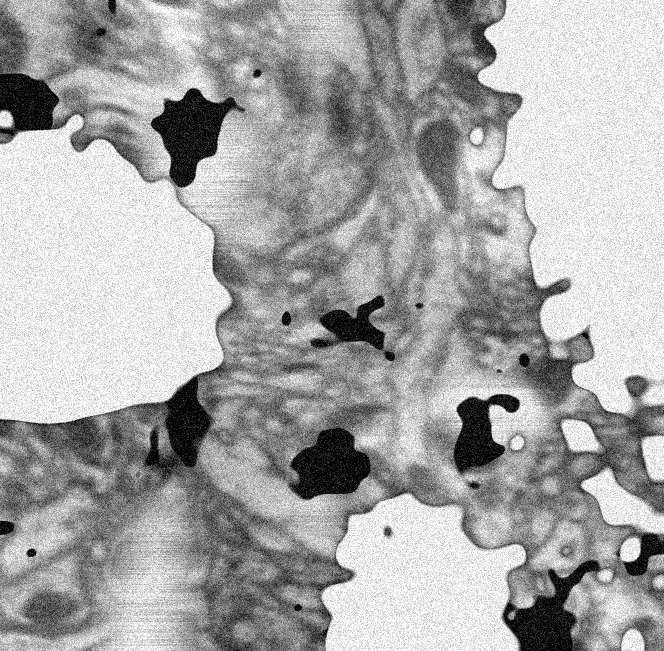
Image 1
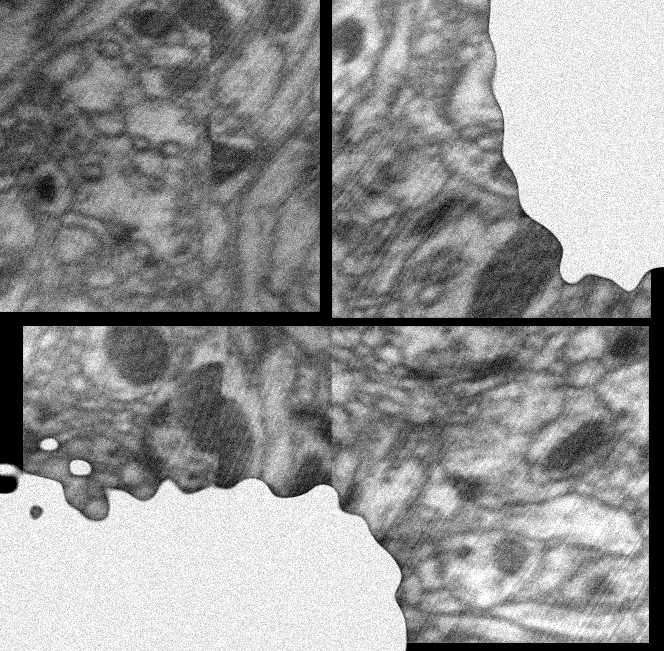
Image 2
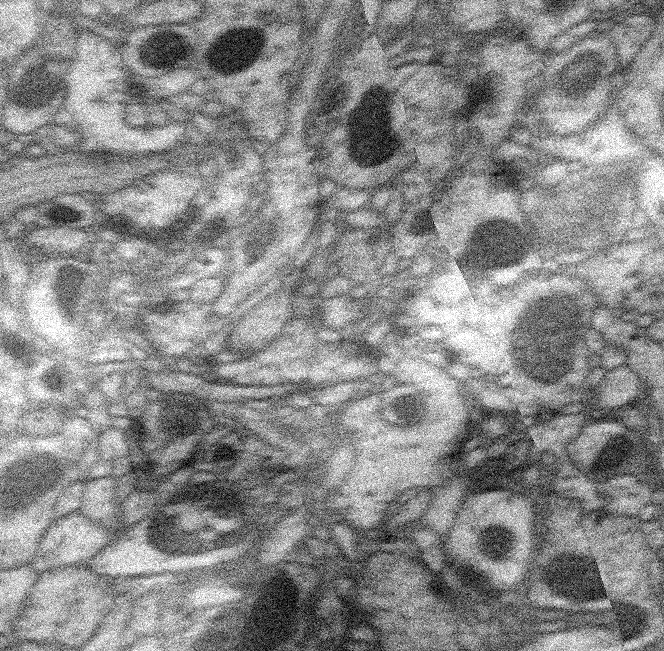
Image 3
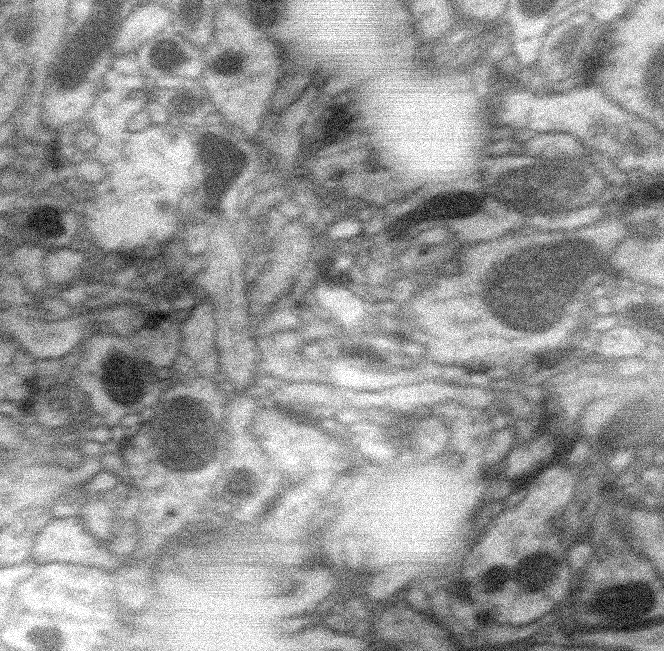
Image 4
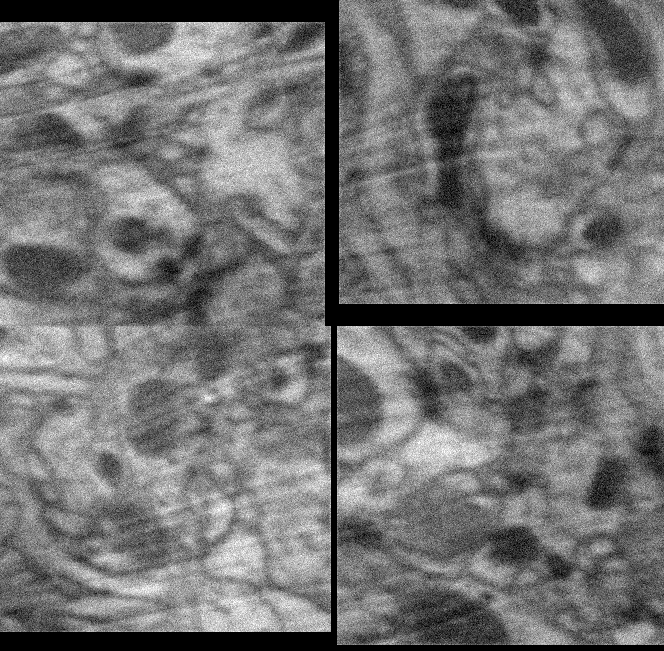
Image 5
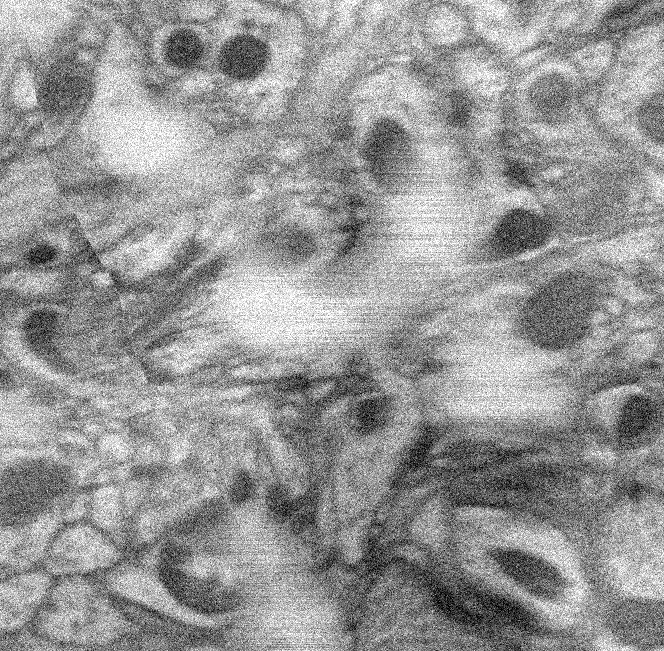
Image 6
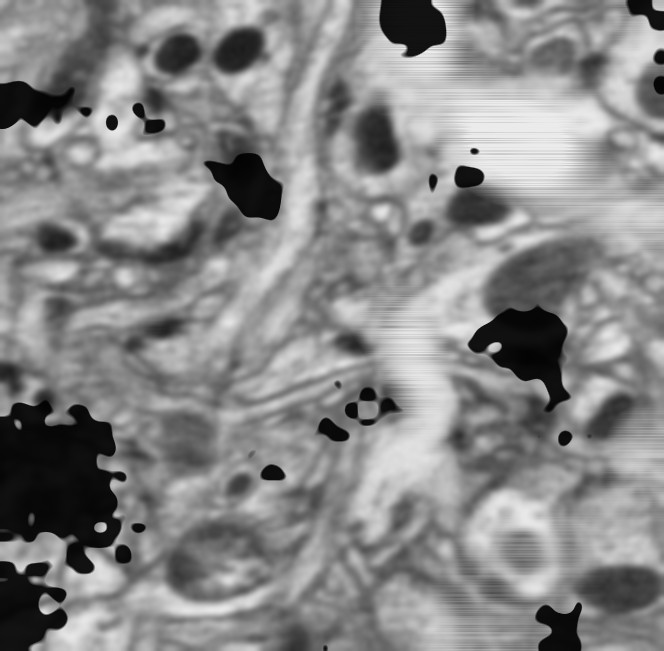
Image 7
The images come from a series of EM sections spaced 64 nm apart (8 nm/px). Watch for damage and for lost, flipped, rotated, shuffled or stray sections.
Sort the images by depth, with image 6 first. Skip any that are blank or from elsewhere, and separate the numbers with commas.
6, 3, 7, 5, 4, 1, 2

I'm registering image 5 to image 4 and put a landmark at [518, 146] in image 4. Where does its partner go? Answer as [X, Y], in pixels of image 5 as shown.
[486, 483]

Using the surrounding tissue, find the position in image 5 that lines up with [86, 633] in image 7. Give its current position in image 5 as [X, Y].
[241, 618]

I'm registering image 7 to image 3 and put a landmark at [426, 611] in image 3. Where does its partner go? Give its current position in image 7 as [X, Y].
[450, 628]

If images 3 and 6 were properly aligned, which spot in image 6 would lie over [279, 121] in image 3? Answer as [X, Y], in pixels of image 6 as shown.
[291, 140]

